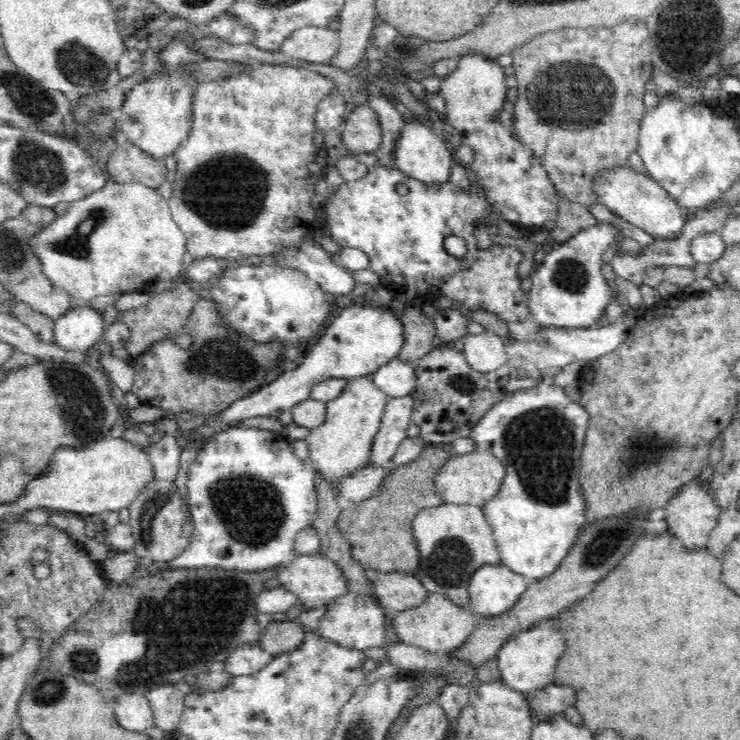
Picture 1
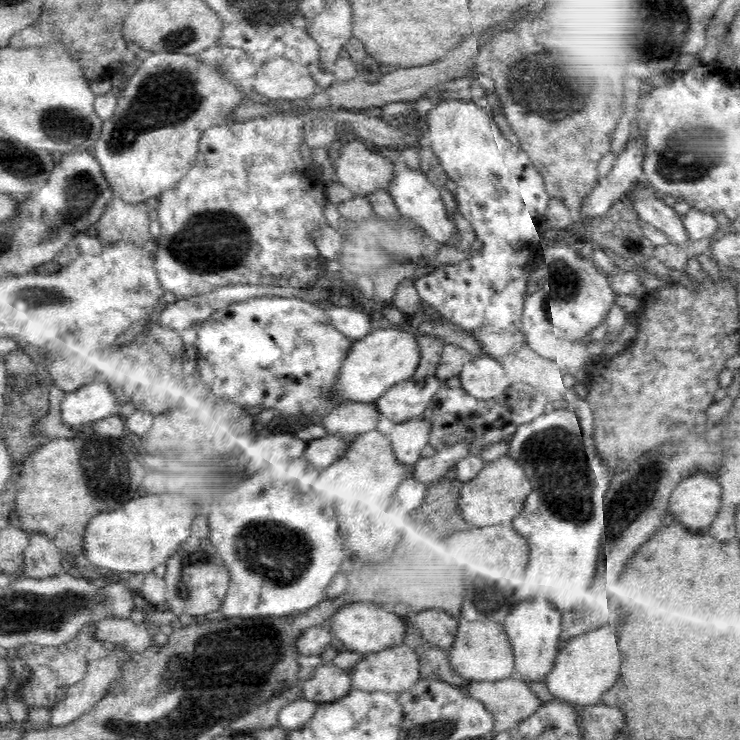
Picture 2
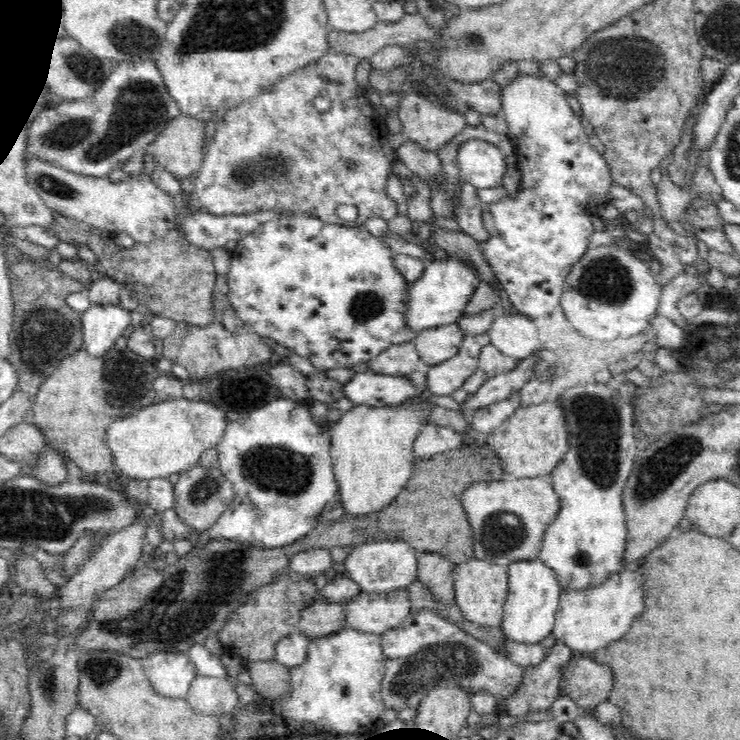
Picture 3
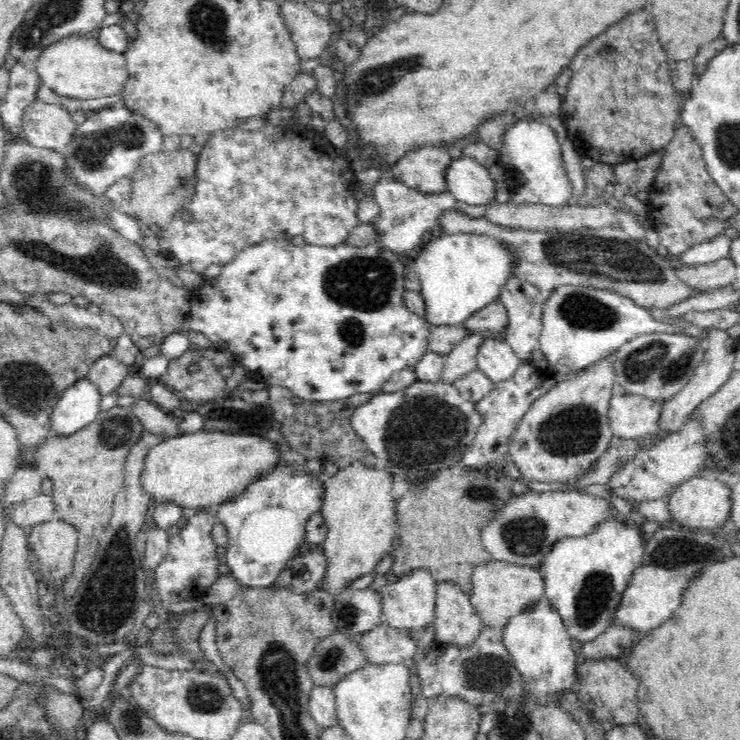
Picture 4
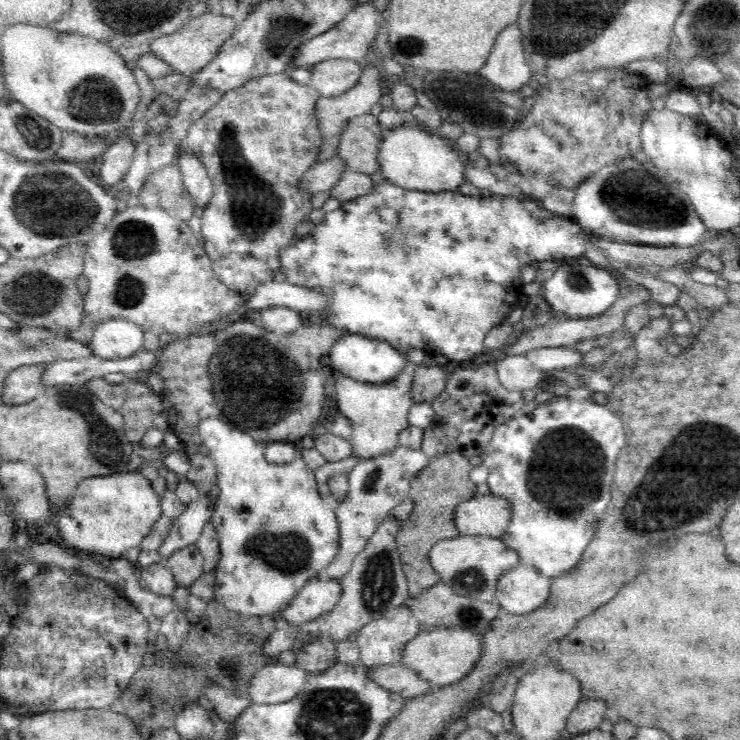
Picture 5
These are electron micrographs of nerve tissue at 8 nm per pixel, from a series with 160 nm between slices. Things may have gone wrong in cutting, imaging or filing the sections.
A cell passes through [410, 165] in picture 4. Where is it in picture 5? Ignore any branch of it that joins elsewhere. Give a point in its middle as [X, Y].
[358, 147]

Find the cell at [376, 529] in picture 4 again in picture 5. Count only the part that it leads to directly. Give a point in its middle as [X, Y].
[378, 413]

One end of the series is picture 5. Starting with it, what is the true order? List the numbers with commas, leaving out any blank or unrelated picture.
5, 1, 2, 3, 4

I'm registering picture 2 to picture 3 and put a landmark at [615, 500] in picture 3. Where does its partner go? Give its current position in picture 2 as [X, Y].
[597, 533]

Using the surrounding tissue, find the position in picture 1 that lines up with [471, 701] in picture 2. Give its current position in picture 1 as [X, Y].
[428, 667]

